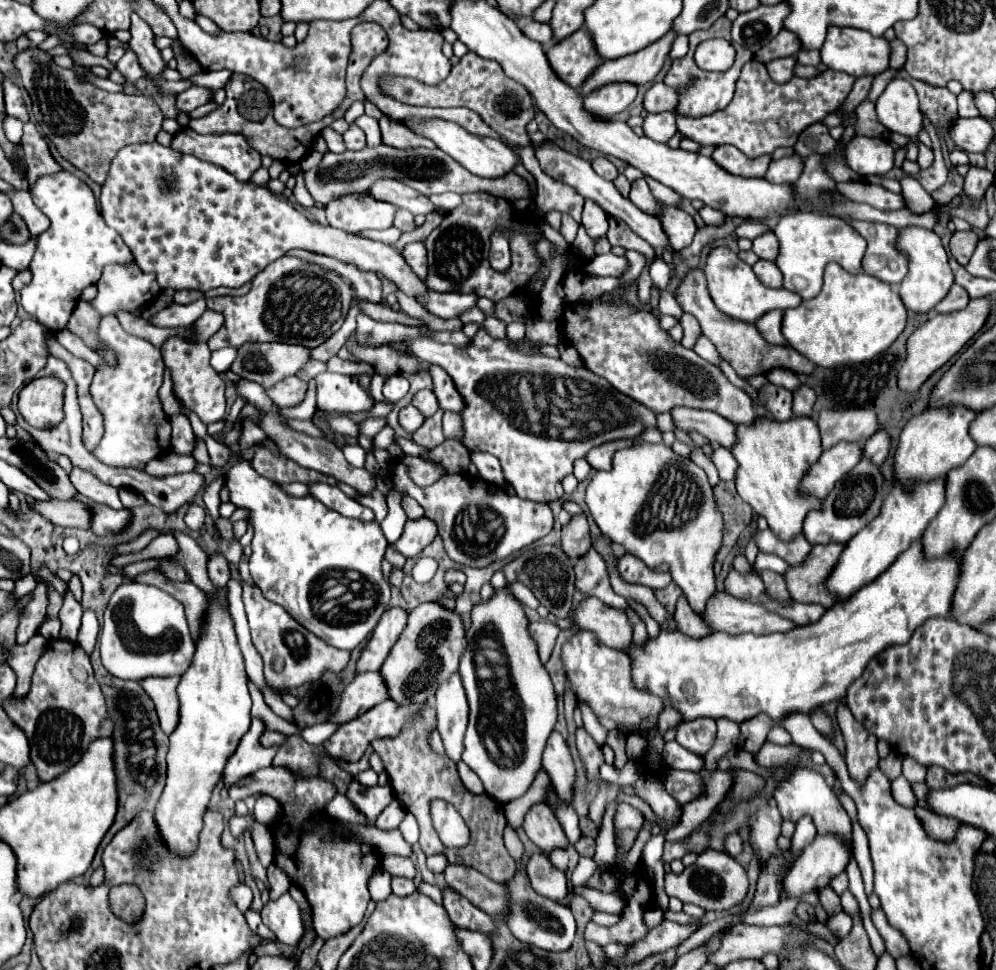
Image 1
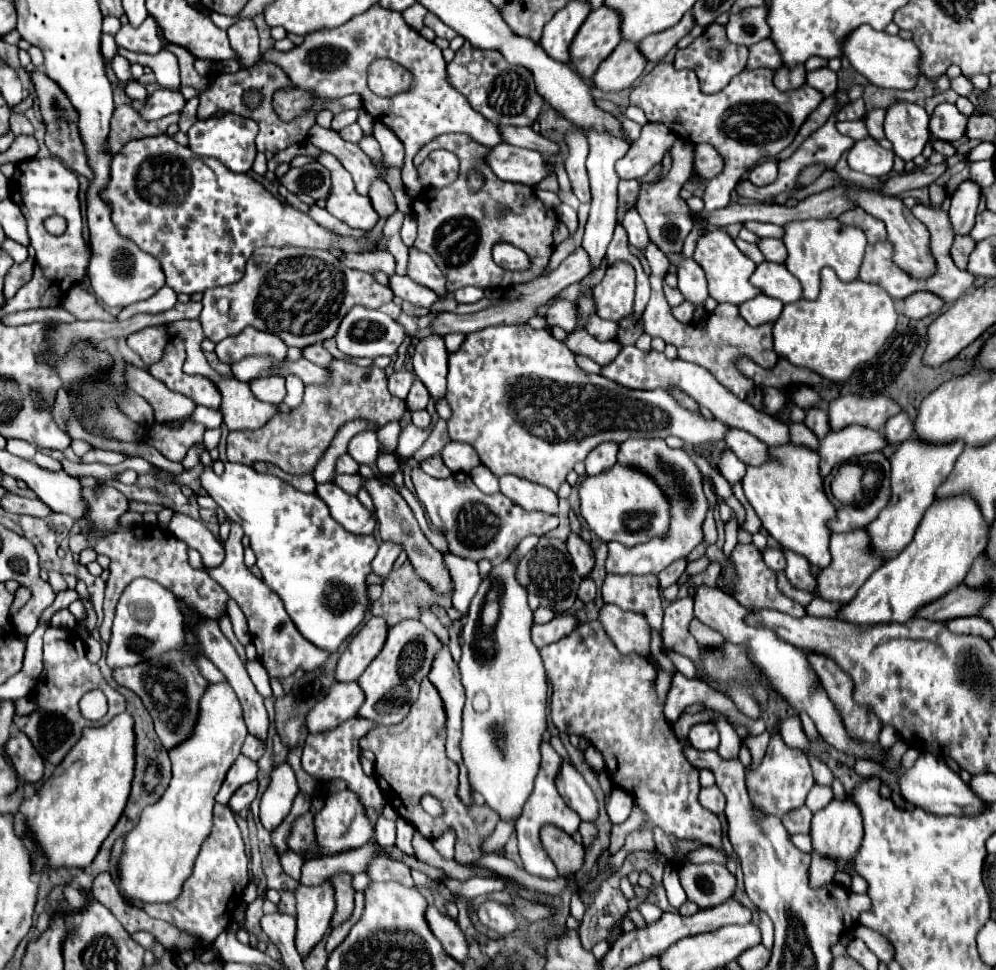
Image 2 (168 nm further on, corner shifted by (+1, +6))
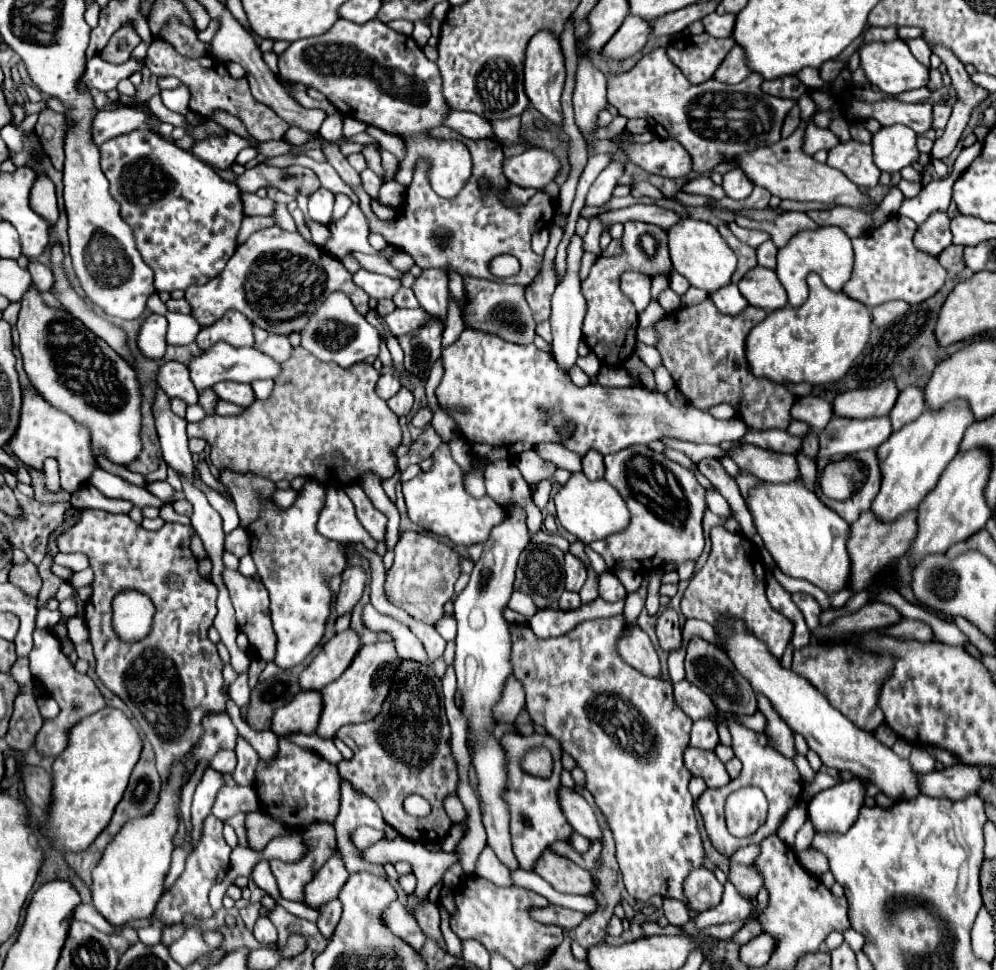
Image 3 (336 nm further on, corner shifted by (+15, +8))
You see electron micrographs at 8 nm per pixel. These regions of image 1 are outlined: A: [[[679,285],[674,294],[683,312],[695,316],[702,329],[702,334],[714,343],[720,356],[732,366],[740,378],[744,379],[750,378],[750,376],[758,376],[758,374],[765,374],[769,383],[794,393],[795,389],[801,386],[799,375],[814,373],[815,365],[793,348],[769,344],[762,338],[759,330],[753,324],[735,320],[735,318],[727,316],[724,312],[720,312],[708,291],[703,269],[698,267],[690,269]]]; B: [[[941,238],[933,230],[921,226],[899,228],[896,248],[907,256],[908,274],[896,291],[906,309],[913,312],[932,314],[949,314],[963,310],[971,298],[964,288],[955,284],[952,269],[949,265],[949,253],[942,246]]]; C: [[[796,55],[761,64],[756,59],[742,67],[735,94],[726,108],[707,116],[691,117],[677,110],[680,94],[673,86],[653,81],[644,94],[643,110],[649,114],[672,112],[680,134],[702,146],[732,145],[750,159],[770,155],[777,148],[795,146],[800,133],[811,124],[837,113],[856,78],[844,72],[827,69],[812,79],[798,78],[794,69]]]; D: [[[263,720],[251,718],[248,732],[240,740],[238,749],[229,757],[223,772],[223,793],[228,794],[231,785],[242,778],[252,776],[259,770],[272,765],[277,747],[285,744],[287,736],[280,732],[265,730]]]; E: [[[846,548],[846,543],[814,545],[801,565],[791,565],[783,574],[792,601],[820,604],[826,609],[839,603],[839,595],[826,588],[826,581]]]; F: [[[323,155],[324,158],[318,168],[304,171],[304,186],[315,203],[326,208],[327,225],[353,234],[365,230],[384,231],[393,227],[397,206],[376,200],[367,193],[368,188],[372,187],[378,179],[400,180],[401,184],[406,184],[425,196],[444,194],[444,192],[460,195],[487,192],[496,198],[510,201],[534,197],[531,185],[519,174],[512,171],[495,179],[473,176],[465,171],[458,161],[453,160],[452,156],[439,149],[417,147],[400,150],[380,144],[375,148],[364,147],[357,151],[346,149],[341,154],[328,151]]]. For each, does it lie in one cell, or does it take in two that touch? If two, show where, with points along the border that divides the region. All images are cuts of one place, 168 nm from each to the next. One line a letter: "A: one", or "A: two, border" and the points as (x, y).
A: two, border (765, 374), (779, 367), (789, 369), (798, 375)
B: two, border (954, 282), (947, 290), (947, 294), (932, 309), (933, 313)
C: two, border (765, 64), (767, 74), (777, 83), (785, 83), (795, 75)
D: two, border (265, 731), (259, 735), (259, 742), (264, 746), (275, 748)
E: one
F: two, border (366, 193), (363, 191), (345, 193), (336, 199), (332, 199), (324, 206)

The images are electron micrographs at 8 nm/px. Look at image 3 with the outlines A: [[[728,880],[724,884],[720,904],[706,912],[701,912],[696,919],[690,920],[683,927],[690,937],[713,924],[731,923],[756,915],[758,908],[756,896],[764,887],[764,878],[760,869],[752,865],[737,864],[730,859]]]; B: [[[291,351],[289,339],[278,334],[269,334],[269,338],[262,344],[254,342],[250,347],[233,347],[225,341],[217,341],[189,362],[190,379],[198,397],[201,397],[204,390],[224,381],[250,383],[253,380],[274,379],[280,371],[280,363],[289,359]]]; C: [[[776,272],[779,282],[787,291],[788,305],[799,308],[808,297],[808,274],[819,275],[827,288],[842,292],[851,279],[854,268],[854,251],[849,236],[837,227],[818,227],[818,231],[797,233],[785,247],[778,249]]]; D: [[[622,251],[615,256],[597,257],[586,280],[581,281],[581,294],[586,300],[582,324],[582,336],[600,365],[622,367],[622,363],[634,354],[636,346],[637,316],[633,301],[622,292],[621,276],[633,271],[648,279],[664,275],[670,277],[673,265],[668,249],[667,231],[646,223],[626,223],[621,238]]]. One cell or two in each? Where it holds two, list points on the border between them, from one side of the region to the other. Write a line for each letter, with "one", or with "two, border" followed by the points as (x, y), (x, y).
A: two, border (729, 880), (743, 895), (751, 899), (752, 914)
B: two, border (250, 347), (265, 354), (280, 362)
C: one
D: one

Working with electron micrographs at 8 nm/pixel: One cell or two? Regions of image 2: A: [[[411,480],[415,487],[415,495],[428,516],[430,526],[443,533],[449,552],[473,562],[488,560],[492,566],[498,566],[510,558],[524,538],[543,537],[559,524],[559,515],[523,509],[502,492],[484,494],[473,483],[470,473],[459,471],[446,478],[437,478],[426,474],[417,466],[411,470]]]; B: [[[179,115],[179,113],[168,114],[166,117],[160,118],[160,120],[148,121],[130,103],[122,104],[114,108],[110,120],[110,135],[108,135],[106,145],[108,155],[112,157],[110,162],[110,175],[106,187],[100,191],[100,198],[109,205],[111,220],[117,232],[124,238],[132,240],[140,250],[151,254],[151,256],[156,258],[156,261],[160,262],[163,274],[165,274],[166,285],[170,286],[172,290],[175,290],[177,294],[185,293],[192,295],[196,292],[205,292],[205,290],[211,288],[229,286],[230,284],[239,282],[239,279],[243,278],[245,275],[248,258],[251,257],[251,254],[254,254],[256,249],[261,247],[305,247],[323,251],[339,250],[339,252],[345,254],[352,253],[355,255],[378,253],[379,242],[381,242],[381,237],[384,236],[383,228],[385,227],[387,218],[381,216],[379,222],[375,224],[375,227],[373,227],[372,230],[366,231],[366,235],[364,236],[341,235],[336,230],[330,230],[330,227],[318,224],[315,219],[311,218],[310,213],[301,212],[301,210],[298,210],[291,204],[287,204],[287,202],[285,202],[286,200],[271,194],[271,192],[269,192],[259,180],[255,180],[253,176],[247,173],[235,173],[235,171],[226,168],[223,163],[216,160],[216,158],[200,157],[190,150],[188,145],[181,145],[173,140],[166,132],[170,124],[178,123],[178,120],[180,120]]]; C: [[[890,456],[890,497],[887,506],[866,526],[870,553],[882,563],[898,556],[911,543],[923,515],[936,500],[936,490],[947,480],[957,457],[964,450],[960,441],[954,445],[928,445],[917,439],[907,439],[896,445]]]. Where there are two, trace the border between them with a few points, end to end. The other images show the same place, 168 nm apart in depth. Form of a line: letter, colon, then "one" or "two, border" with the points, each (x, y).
A: one
B: two, border (165, 134), (161, 133), (159, 135), (131, 139), (112, 157)
C: one

